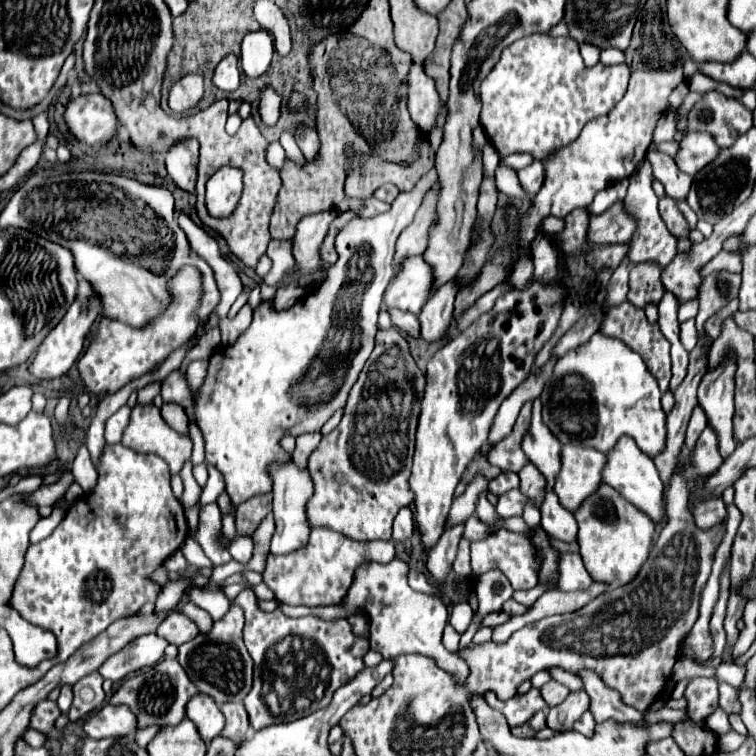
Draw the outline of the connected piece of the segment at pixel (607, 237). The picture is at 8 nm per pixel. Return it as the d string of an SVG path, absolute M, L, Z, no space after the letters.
M617 201L601 215L591 217L587 239L591 239L591 243L627 243L635 227L635 217L625 211L623 201Z

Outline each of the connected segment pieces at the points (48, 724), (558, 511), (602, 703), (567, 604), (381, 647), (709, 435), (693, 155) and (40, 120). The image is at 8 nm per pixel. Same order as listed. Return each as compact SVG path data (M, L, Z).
M45 699L45 701L41 701L41 703L35 707L35 711L33 711L33 715L31 715L31 727L43 731L49 739L57 739L59 733L53 729L53 723L55 723L55 719L57 719L59 715L61 715L61 711L59 711L57 703L51 701L51 699Z
M547 493L541 505L541 527L559 541L575 541L577 539L577 521L575 515L561 507L555 493Z
M581 671L579 677L585 681L585 691L591 697L591 713L597 723L613 719L615 723L635 723L639 727L647 727L641 711L625 705L621 695L613 689L607 689L603 681L593 671Z
M593 583L589 589L583 591L573 591L573 593L565 593L565 591L547 591L543 593L533 607L529 607L527 613L523 615L515 615L511 617L511 623L503 623L503 627L497 627L493 631L493 641L495 643L503 643L507 641L517 629L535 623L543 617L549 615L563 615L563 613L573 613L577 609L581 609L583 605L587 605L591 599L595 599L599 593L605 591L603 583Z
M397 557L389 563L361 563L355 569L353 583L339 605L347 611L363 611L369 615L373 627L371 649L379 651L383 659L395 659L405 653L421 653L433 657L439 667L451 671L459 681L463 681L469 675L467 663L463 663L457 653L449 653L441 643L441 635L449 619L447 607L433 595L413 591L407 583L407 575L409 565Z
M705 427L705 431L701 433L693 457L687 457L687 465L685 465L685 475L689 479L689 483L695 481L697 475L711 475L713 471L717 471L723 465L723 457L719 455L719 447L717 447L717 439L715 439L715 431L711 431L711 427Z
M695 131L681 141L681 149L675 155L675 163L679 165L681 171L695 175L705 165L709 165L717 155L719 155L719 145L715 143L715 139L711 139L711 133Z
M39 113L39 115L33 119L33 125L35 125L35 129L37 129L39 139L45 139L45 135L49 133L49 119L47 119L47 113Z

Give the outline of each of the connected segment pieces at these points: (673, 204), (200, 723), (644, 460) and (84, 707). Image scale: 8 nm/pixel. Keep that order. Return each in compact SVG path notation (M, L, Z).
M663 197L659 199L659 213L667 225L667 229L675 235L675 237L689 237L689 227L687 227L687 219L683 217L683 213L677 207L677 201L671 197Z
M197 693L187 703L187 717L195 723L205 743L211 743L211 739L215 739L225 727L225 717L219 711L217 703L209 695L203 695L203 693Z
M621 437L615 445L615 451L607 453L607 465L603 471L603 481L611 485L617 493L621 493L629 503L633 503L637 509L647 513L655 525L661 523L665 515L663 505L663 481L659 477L659 471L649 455L643 455L635 441L631 437Z
M91 673L73 685L73 703L67 713L69 721L79 721L105 703L105 691L101 683L103 677L99 673Z

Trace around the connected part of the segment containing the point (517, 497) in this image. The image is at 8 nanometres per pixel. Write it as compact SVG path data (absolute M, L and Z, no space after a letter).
M519 489L507 491L507 493L499 495L497 513L499 513L501 517L515 517L515 515L521 515L521 509L523 509L525 503L527 503L527 497L521 495Z

